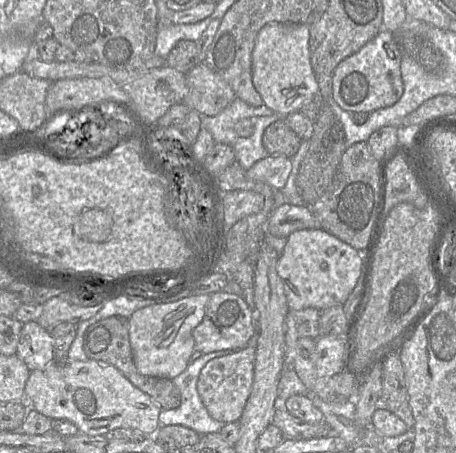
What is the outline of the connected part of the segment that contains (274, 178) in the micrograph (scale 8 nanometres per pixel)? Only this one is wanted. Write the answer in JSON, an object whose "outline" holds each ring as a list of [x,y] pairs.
{"outline":[[[268,155],[249,168],[246,174],[249,179],[265,182],[274,190],[281,190],[291,173],[291,167],[291,158]]]}

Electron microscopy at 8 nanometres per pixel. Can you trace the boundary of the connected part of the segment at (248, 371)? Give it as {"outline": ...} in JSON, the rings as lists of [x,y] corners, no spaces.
{"outline":[[[246,347],[214,358],[202,368],[197,381],[197,391],[213,419],[225,424],[239,421],[253,385],[255,355],[255,347]]]}

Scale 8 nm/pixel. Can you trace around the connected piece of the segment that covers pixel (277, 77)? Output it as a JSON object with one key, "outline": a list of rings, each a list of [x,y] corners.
{"outline":[[[309,23],[266,24],[258,33],[252,52],[252,79],[263,103],[286,117],[318,98],[319,85],[310,61]]]}

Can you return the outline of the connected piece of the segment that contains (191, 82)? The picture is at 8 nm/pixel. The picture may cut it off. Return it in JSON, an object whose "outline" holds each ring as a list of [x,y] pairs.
{"outline":[[[205,62],[188,71],[186,80],[188,92],[182,103],[201,115],[215,116],[236,98],[231,86]]]}

